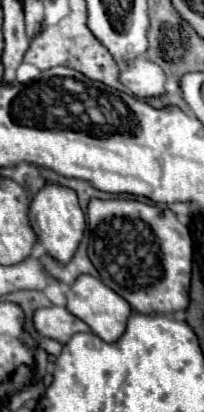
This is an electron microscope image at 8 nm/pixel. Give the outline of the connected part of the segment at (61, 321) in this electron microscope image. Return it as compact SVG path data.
M58 306L36 310L34 326L42 336L54 338L62 344L66 344L78 332L90 332L90 326L86 322L70 314L66 308L58 308Z

